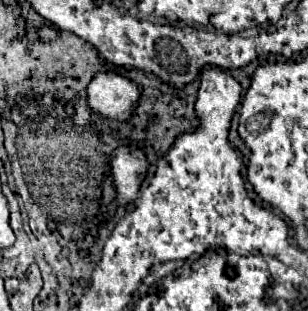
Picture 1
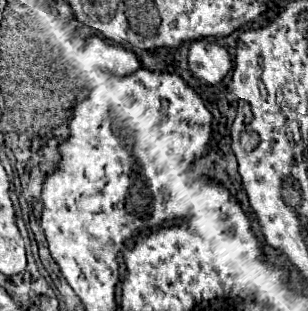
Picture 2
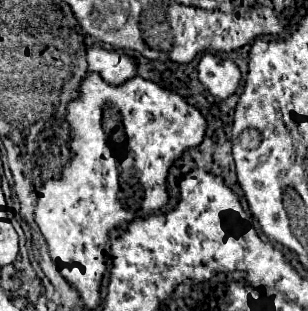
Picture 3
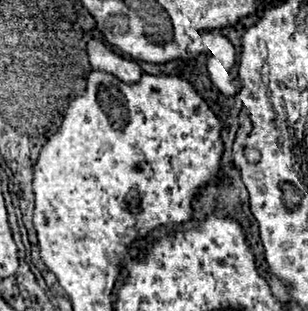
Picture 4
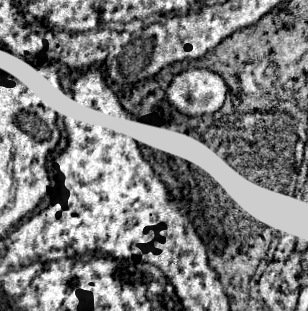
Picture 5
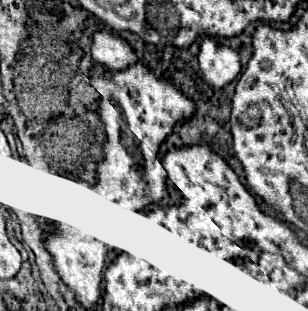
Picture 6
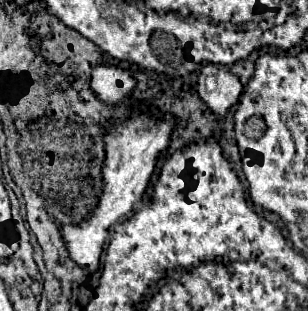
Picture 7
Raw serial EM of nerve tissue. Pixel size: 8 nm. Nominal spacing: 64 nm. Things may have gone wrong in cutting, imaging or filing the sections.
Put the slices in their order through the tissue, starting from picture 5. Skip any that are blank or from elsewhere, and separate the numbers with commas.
5, 1, 7, 6, 3, 2, 4

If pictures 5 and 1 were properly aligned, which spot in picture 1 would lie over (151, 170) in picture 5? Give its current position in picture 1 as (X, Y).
(153, 163)

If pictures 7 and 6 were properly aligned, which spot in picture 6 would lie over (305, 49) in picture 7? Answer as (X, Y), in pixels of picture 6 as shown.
(304, 30)

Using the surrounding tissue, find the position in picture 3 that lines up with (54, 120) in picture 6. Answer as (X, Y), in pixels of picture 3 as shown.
(40, 126)

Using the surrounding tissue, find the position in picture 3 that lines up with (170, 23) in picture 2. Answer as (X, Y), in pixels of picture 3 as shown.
(181, 31)

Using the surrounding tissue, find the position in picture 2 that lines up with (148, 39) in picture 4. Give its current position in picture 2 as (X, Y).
(130, 22)

